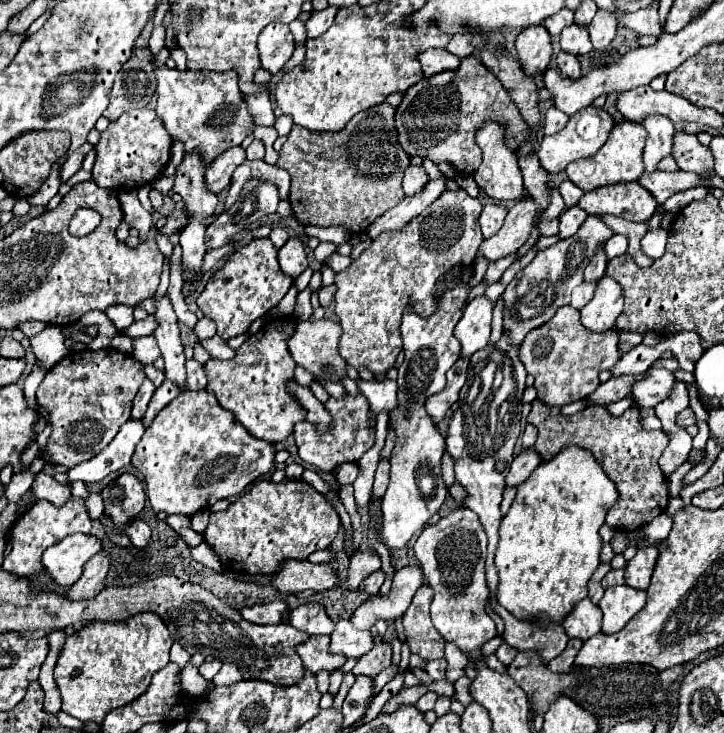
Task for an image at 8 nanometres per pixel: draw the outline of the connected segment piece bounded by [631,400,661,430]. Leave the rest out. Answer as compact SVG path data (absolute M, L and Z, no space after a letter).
M633 400L633 404L631 404L631 408L637 408L641 428L645 428L645 430L657 430L657 428L661 428L661 422L657 420L657 414L655 414L653 408L651 408L651 410L649 410L649 408L641 408L635 400Z

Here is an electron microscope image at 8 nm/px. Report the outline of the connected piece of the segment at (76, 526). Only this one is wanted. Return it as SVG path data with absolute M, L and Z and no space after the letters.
M73 496L61 508L49 504L47 500L39 500L39 502L33 504L33 508L29 508L29 512L25 512L25 516L19 516L11 524L11 528L7 530L11 552L5 556L1 568L13 570L17 574L39 574L39 572L45 570L43 564L41 564L41 556L49 546L57 544L59 540L63 540L69 534L77 534L77 532L87 534L89 530L91 530L91 518L85 510L85 500Z

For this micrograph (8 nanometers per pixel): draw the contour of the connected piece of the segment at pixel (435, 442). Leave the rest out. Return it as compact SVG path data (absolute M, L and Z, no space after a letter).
M457 266L449 270L439 284L447 284L457 280L453 288L445 290L441 296L435 294L437 312L433 316L417 316L413 308L407 308L401 322L403 336L403 352L405 362L399 366L399 408L391 414L391 424L397 430L397 444L391 454L391 482L383 496L383 542L389 550L401 550L413 538L413 534L421 532L429 518L441 508L447 486L441 478L441 456L445 452L445 438L425 414L423 404L427 396L441 392L445 388L445 372L459 360L461 346L453 336L453 328L457 320L461 320L461 312L467 306L467 298L471 292L471 278L475 276L473 266Z

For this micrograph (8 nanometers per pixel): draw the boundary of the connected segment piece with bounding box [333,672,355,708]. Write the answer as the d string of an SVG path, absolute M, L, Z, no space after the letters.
M345 672L345 676L343 676L343 684L341 684L341 688L339 688L339 692L337 692L337 696L335 696L335 702L333 702L333 706L341 706L341 702L345 700L345 696L347 696L347 692L349 692L349 688L353 686L353 682L355 682L355 676L351 674L351 672Z

